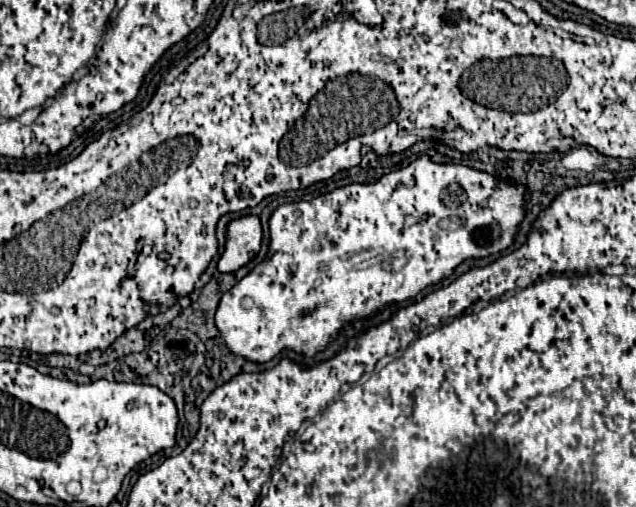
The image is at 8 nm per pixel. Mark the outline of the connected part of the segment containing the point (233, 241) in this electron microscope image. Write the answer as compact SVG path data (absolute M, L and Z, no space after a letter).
M243 216L227 224L225 250L217 262L219 272L235 272L261 248L261 222L257 216Z

